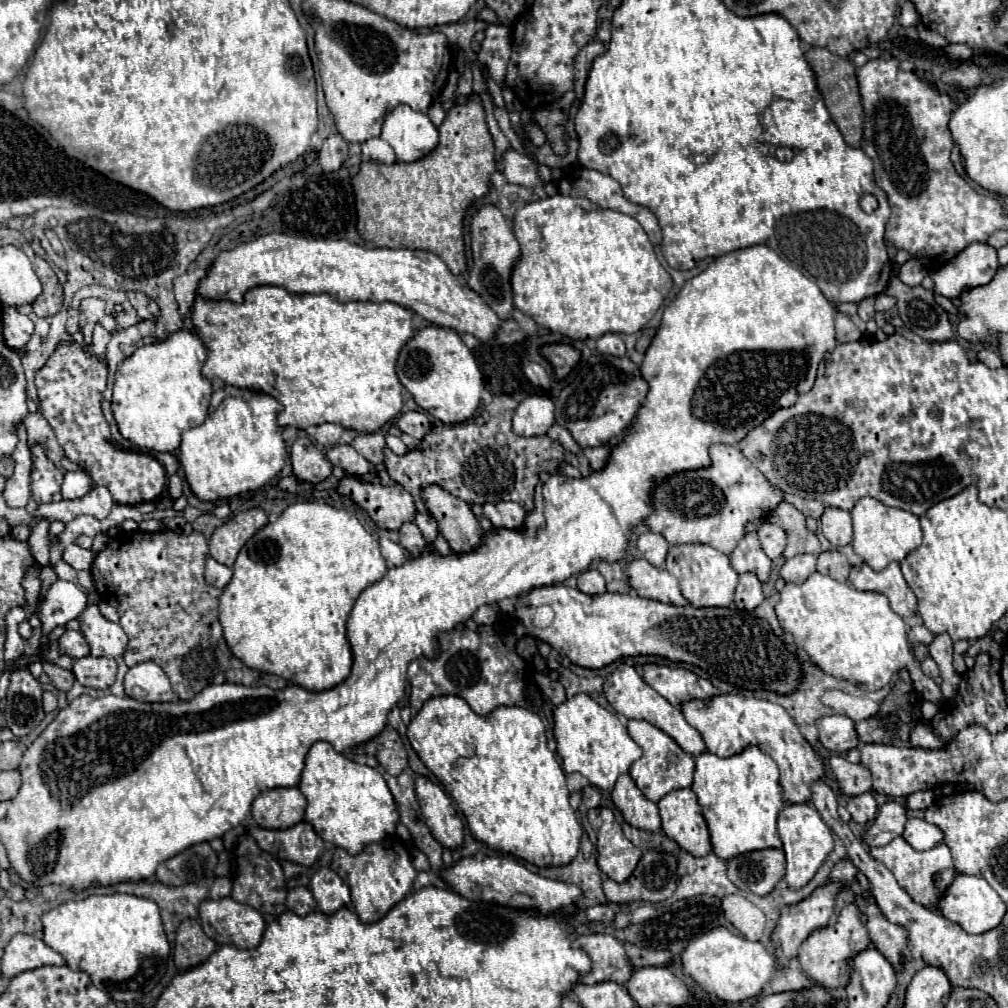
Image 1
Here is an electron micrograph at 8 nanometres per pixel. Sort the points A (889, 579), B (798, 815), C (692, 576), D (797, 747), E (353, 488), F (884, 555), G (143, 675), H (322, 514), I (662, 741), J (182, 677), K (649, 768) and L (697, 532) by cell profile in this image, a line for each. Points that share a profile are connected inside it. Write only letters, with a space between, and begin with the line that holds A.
A
B
C
D
E
F
G
H
I K
J
L

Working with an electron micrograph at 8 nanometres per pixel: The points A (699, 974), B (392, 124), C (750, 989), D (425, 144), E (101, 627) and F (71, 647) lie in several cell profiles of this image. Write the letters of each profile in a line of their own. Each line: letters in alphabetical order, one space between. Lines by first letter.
A C
B D
E
F

